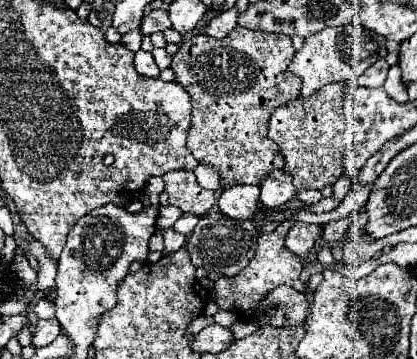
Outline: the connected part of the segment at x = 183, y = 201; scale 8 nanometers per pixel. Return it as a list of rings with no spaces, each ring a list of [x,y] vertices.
[[[167,172],[163,176],[163,182],[165,192],[169,196],[169,204],[181,208],[187,214],[205,216],[217,202],[217,194],[213,190],[201,188],[193,172]]]

